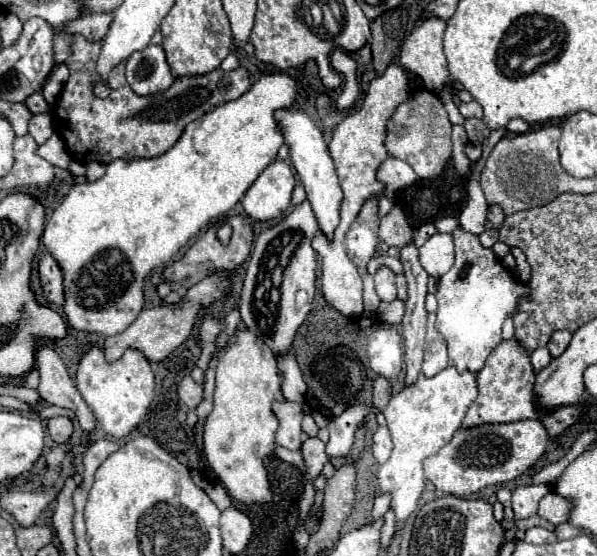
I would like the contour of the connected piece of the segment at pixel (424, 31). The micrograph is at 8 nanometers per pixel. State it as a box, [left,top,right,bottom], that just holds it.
[399,17,449,95]

